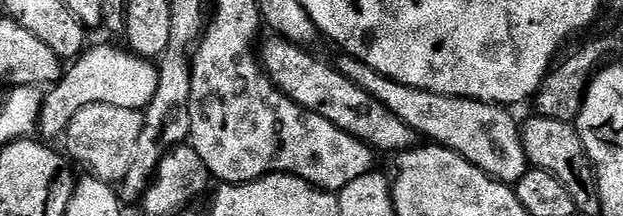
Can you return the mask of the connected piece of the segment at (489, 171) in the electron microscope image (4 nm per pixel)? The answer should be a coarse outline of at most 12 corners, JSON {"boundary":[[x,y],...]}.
{"boundary":[[336,62],[415,135],[497,182],[528,163],[507,107],[405,86]]}

